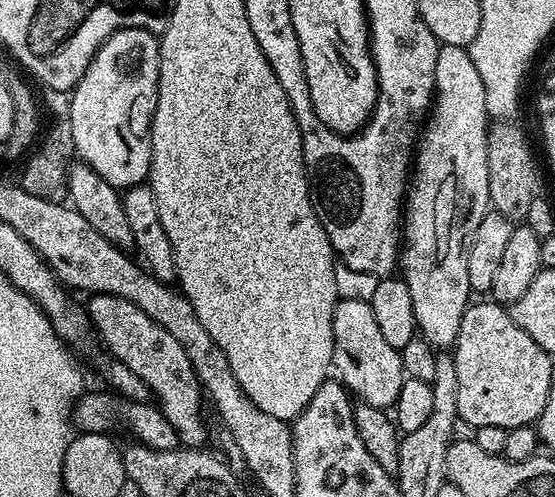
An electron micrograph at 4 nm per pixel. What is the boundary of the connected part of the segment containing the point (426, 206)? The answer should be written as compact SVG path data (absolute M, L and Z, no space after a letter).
M441 45L436 54L432 107L421 129L412 160L412 175L404 201L404 243L400 248L400 276L412 294L412 310L416 314L418 332L435 350L453 349L460 334L460 318L464 318L464 310L472 303L468 250L472 250L472 238L476 238L476 229L491 207L488 190L489 133L486 91L484 82L480 82L476 62L472 62L465 47Z

